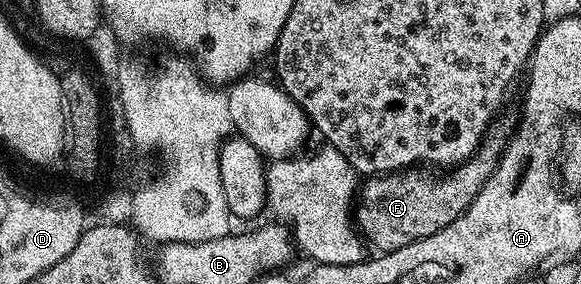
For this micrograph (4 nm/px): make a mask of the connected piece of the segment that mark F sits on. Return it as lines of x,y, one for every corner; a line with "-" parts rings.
491,129
468,161
445,172
407,168
392,174
367,177
357,191
356,205
352,210
358,233
373,249
375,246
375,251
389,252
416,240
424,240
424,236
432,236
432,232
440,232
440,228
448,228
452,220
469,208
480,188
484,188
488,176
492,176
502,159
507,141
507,131

